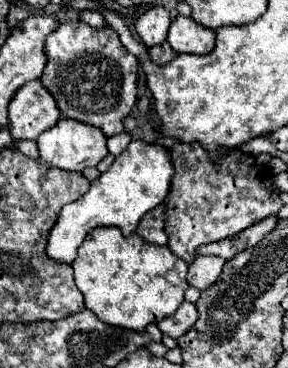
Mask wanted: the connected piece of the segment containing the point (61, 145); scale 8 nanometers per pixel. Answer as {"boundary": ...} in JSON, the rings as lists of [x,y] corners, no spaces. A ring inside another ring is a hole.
{"boundary":[[[59,118],[59,122],[43,132],[37,140],[39,146],[39,158],[59,170],[67,172],[81,172],[85,168],[97,166],[109,152],[107,152],[107,138],[101,130],[95,130],[93,126],[83,126],[83,122],[75,122],[69,118]]]}

